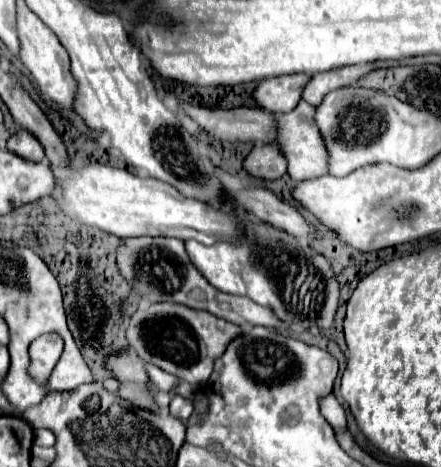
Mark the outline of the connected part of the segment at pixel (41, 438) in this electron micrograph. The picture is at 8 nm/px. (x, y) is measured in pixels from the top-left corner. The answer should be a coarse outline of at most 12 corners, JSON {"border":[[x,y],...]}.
{"border":[[36,430],[38,446],[54,446],[56,436],[50,430]]}

